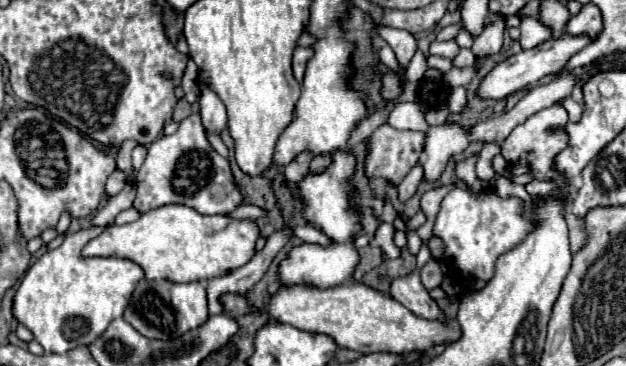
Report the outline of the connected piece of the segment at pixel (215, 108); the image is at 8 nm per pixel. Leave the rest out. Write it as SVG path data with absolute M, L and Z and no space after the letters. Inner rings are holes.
M202 86L202 94L200 94L198 102L200 102L200 114L202 114L204 128L212 134L220 134L228 124L226 108L224 108L222 100L208 86Z

